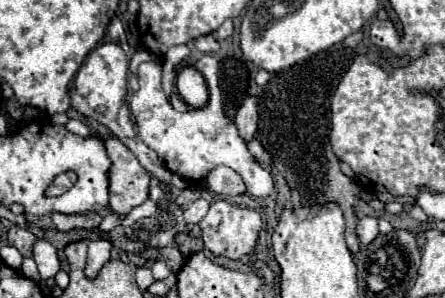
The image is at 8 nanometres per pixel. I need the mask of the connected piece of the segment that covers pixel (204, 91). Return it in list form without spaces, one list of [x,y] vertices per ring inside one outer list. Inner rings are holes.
[[[182,67],[178,71],[178,75],[176,75],[176,91],[184,99],[184,103],[194,107],[194,109],[204,107],[208,103],[208,99],[210,99],[206,79],[194,67]]]

